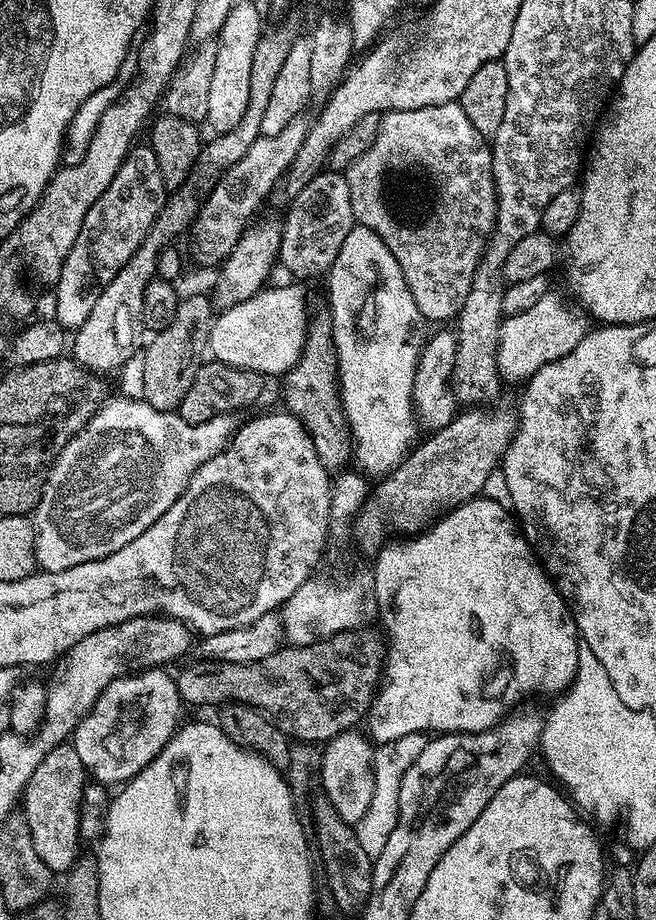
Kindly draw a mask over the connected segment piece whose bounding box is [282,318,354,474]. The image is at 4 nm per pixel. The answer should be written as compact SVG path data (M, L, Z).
M313 319L308 325L308 337L304 343L302 354L298 362L289 372L285 372L282 377L284 383L284 404L283 407L297 416L304 429L308 431L308 437L314 442L314 450L318 454L318 462L330 474L339 474L349 467L354 456L354 445L348 431L348 419L344 417L344 409L340 407L340 390L338 387L338 362L336 361L336 347L332 338L331 319Z

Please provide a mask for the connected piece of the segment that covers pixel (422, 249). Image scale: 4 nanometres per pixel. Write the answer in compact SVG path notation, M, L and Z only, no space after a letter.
M459 102L446 105L424 106L422 109L402 110L401 112L389 111L380 121L380 129L374 138L374 144L348 167L346 173L350 186L350 202L352 203L352 215L355 223L361 228L374 230L378 234L381 244L385 244L390 254L398 262L402 274L406 278L406 286L410 294L414 294L414 302L418 306L421 317L428 320L448 320L459 317L460 307L466 302L466 296L470 294L472 279L476 277L476 267L480 264L496 226L496 183L492 173L492 149L489 141L474 126L470 126L470 118L466 118L466 112L462 110Z

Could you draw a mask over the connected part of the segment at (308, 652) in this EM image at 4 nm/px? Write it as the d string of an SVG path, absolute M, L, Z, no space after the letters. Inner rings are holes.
M368 628L362 629L361 632L343 632L343 630L340 630L318 641L316 644L282 646L274 654L270 654L270 658L262 658L262 662L218 662L217 660L201 659L199 661L200 664L188 664L180 673L175 673L176 689L178 690L181 701L185 705L213 704L213 706L219 706L221 704L245 704L251 708L256 708L264 716L269 716L274 722L274 726L278 726L278 730L282 730L285 736L291 738L293 741L319 745L321 742L333 740L335 736L340 735L342 732L355 729L357 727L356 723L359 720L361 723L367 717L368 708L372 705L372 699L376 696L378 685L382 679L384 658L386 655L385 641L382 639L381 633L379 631L376 632L371 632Z

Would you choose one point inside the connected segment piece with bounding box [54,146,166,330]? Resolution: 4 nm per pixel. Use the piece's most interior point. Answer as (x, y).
(117, 224)

